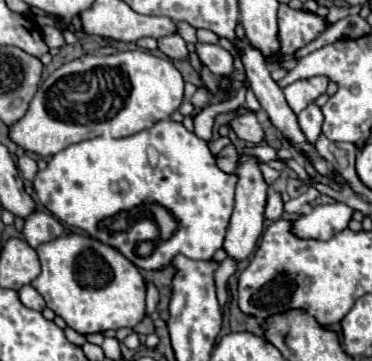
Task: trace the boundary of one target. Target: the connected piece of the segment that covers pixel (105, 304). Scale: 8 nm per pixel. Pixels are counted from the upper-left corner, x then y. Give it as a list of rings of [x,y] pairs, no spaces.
[[[64,234],[36,248],[42,272],[32,286],[64,322],[80,334],[134,328],[146,316],[146,282],[116,248],[86,234]]]

